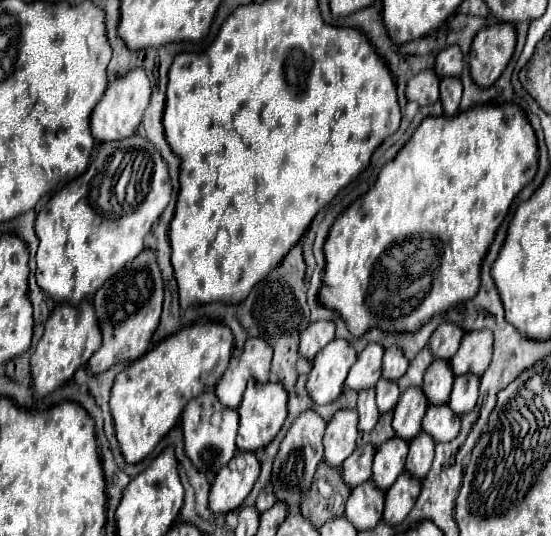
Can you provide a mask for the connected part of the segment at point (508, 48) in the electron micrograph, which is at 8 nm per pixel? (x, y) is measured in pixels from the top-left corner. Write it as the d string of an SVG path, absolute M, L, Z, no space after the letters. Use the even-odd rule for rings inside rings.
M496 22L482 28L470 50L470 74L480 88L492 86L510 62L516 46L516 28L508 22Z

